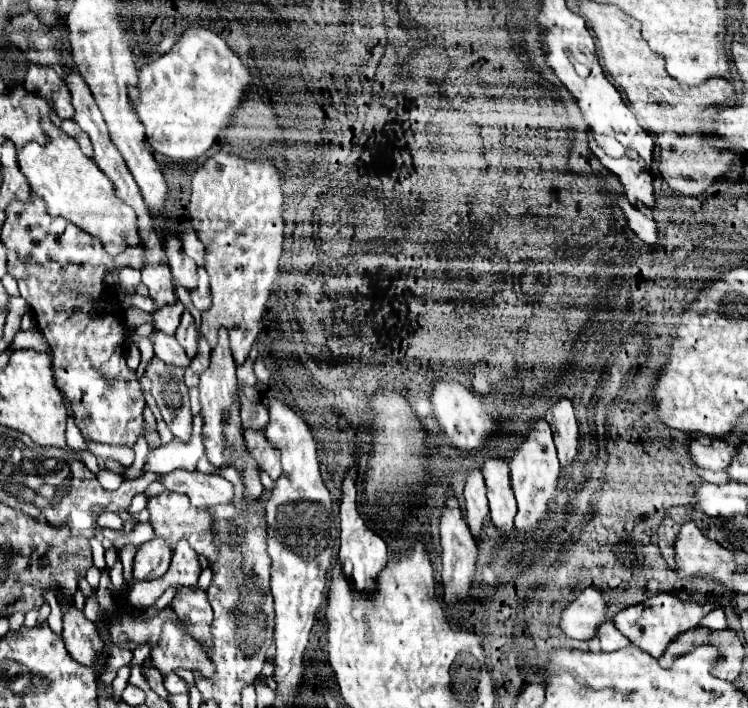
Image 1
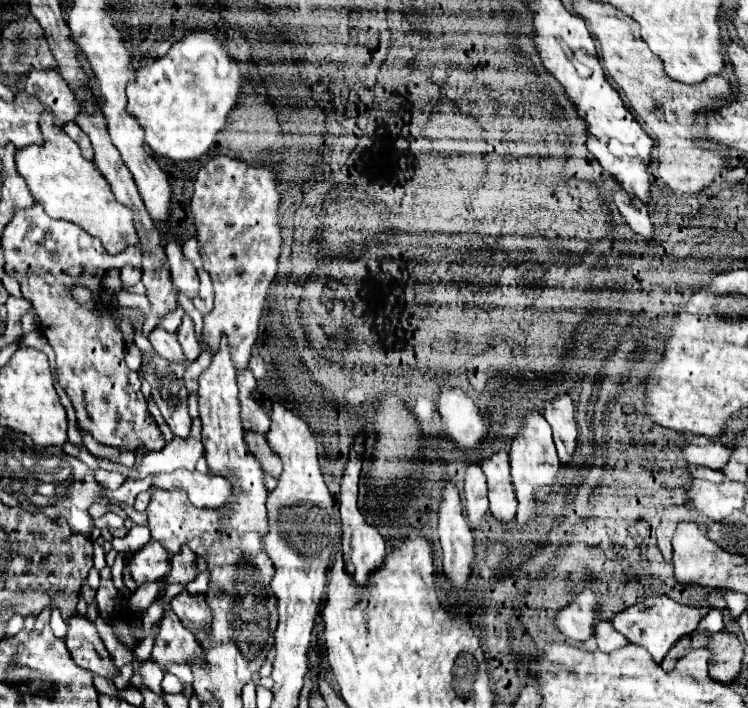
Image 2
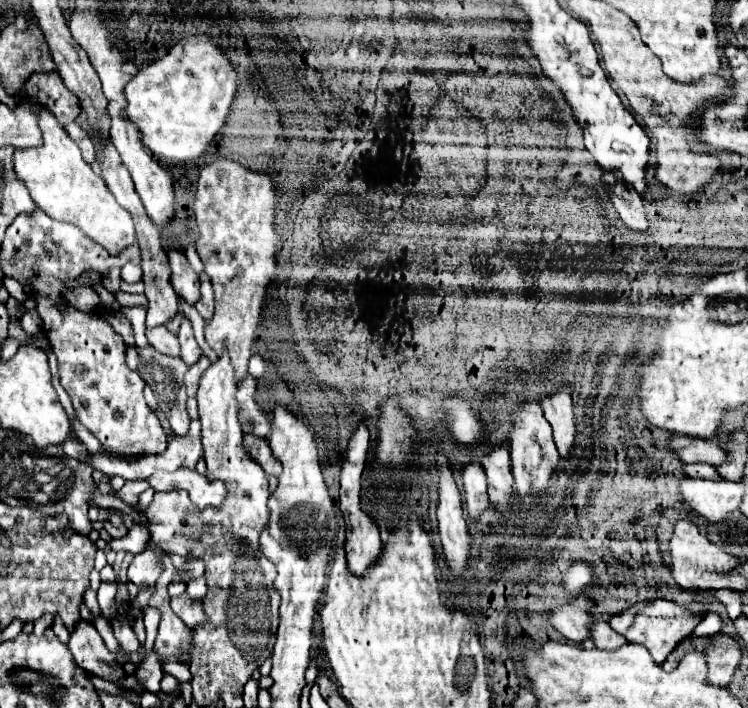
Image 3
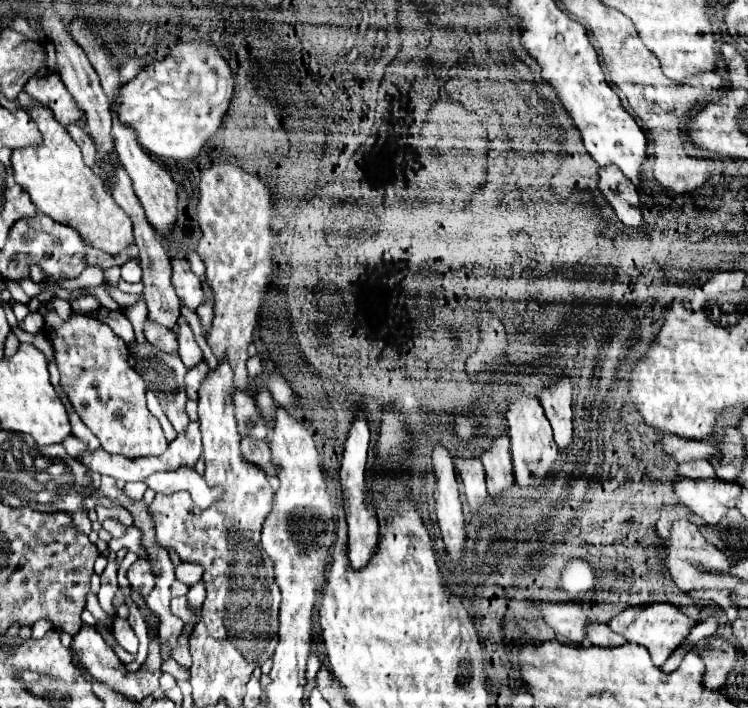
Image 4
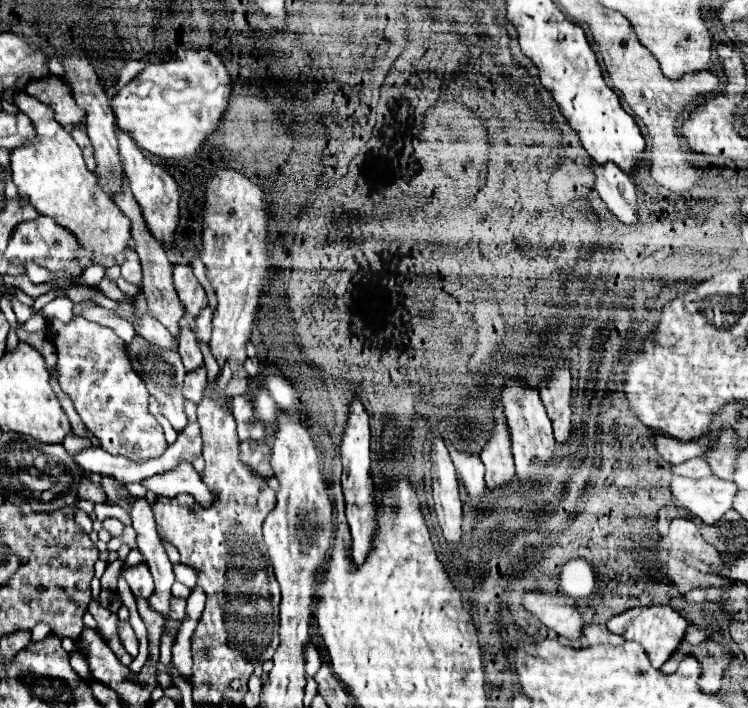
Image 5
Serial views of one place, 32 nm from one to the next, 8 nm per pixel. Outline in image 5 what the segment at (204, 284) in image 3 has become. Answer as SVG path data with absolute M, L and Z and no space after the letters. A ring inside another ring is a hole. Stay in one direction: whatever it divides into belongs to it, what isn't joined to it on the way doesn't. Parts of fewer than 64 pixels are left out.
M206 306L206 308L200 310L196 326L198 326L196 338L202 340L202 342L208 342L210 340L210 332L212 332L212 308L210 306Z

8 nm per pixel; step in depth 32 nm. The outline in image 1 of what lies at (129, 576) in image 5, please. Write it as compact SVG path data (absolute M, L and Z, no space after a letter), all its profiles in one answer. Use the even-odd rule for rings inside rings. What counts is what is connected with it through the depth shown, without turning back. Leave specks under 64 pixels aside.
M154 538L138 548L134 558L134 578L136 580L154 580L160 578L170 566L172 550L162 538Z

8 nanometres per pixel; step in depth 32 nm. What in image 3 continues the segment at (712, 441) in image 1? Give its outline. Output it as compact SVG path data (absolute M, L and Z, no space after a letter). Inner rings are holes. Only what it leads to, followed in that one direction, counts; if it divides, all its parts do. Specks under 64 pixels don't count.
M676 436L670 444L672 450L678 452L680 460L686 464L704 462L718 468L726 460L726 452L708 438L694 438L694 436Z

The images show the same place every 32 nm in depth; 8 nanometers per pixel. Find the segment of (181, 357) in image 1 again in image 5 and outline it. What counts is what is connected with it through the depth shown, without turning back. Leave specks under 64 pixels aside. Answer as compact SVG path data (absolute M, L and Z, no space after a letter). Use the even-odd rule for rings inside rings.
M146 314L146 316L138 322L136 330L138 330L138 334L140 334L144 340L148 340L150 344L154 344L154 346L158 346L158 348L162 348L162 350L176 350L176 340L174 340L174 336L172 336L158 320L154 320L150 314Z

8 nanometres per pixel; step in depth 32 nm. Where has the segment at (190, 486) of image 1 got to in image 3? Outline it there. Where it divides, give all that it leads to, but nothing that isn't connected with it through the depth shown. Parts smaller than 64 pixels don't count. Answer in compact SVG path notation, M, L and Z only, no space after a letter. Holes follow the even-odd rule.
M186 468L174 472L156 472L150 476L150 486L162 492L186 490L198 508L218 508L228 494L228 486L222 480L208 480L204 474Z

